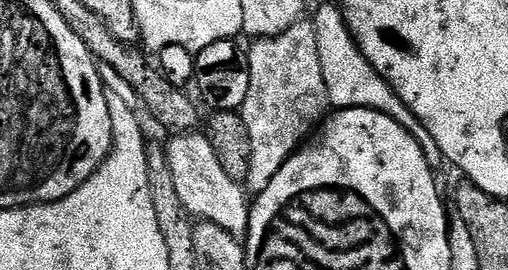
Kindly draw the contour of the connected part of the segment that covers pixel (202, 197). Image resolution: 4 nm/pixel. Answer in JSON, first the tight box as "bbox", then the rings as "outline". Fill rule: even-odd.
{"bbox":[166,131,250,237],"outline":[[[203,131],[182,132],[167,141],[166,151],[170,162],[170,174],[174,174],[174,190],[182,198],[182,206],[189,217],[197,221],[208,221],[220,226],[231,236],[247,237],[250,196],[242,187],[241,181],[230,178],[214,154],[207,135]]]}

